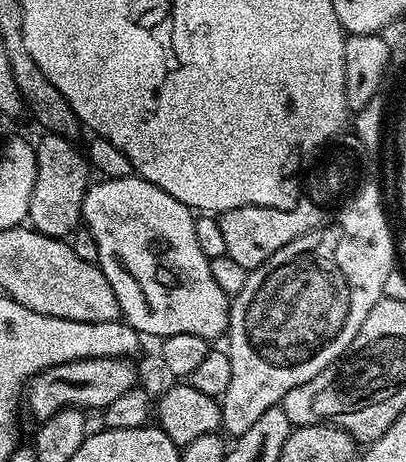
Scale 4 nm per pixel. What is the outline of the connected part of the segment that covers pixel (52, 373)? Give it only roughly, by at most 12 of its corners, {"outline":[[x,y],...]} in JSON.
{"outline":[[131,358],[47,367],[26,388],[36,421],[137,386]]}

